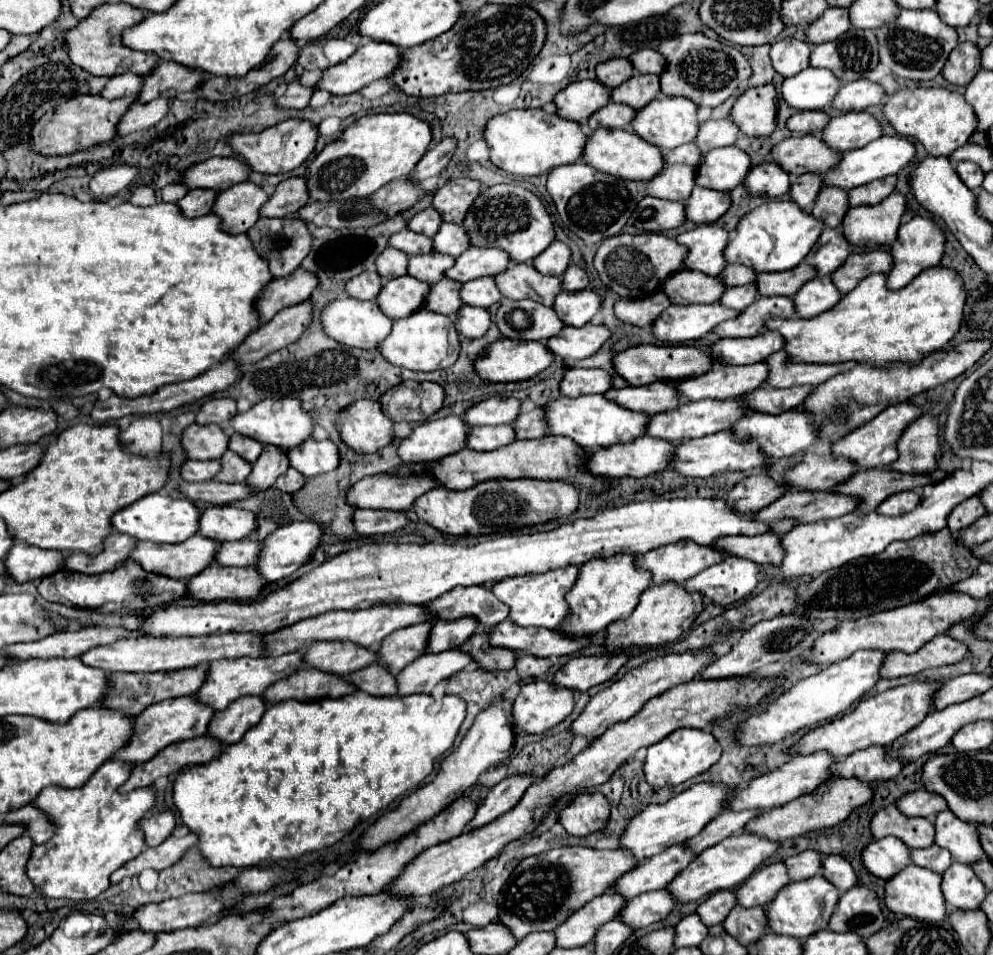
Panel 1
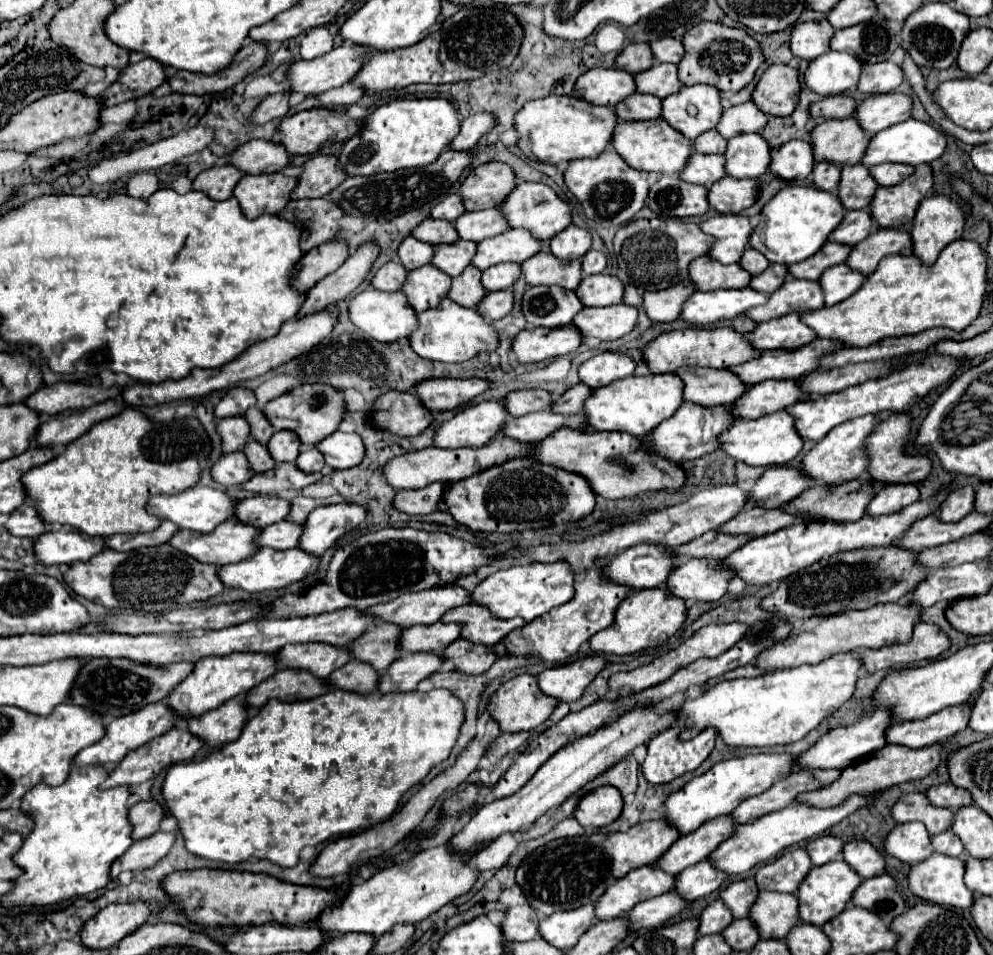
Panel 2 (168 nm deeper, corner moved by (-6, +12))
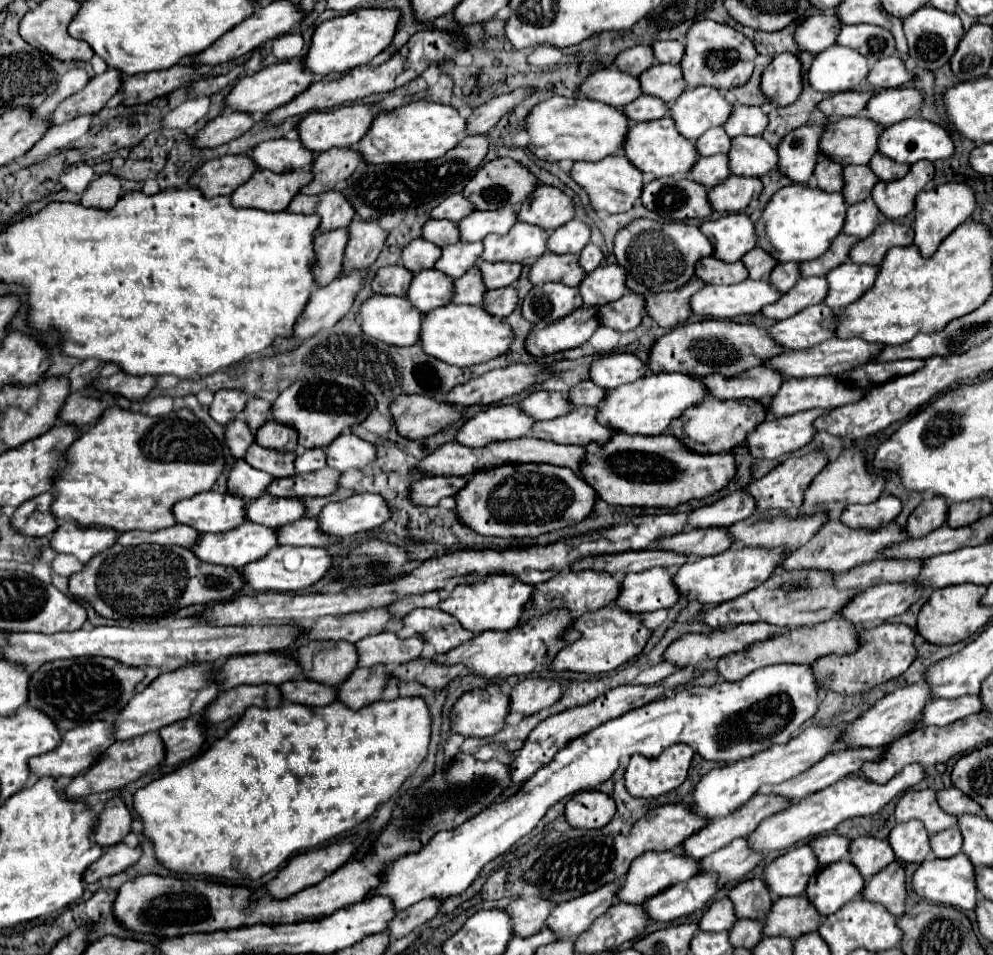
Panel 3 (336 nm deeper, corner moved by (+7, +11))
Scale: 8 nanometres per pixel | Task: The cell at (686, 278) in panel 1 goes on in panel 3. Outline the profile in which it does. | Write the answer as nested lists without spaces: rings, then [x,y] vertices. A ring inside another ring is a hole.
[[[712,256],[700,258],[700,262],[696,262],[694,272],[704,284],[738,284],[748,276],[742,262],[726,264]]]

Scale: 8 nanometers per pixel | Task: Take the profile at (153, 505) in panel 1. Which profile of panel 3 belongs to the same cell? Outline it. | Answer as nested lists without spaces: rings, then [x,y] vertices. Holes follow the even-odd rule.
[[[200,492],[172,506],[176,522],[186,524],[200,534],[226,532],[244,522],[244,500],[228,492]]]

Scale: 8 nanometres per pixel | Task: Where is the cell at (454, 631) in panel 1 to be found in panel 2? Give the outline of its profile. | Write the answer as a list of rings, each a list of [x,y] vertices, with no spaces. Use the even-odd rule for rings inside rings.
[[[435,623],[435,625],[415,625],[403,629],[401,649],[407,653],[435,653],[441,655],[447,645],[459,637],[461,625],[455,623]]]

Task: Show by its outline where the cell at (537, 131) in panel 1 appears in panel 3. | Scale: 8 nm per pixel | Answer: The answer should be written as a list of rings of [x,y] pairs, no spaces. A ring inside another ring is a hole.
[[[552,96],[536,104],[524,120],[524,128],[530,134],[528,150],[544,162],[560,162],[566,158],[574,162],[602,160],[610,154],[620,154],[628,126],[628,118],[618,108],[588,98],[564,96]]]

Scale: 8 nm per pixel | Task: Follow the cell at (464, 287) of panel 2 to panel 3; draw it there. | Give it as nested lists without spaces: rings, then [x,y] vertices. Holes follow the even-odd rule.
[[[472,266],[464,276],[454,280],[454,304],[480,304],[486,288],[480,278],[478,266]]]

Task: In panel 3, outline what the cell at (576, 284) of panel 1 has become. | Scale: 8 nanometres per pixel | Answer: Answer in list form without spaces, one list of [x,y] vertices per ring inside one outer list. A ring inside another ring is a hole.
[[[586,244],[584,250],[580,252],[580,268],[588,274],[592,270],[596,270],[602,262],[602,252],[600,248],[596,248],[594,244]]]

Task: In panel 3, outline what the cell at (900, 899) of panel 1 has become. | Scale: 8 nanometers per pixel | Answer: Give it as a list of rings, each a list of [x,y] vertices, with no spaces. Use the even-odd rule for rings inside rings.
[[[956,854],[952,858],[934,858],[924,860],[912,876],[912,888],[918,896],[936,902],[936,904],[950,904],[962,910],[974,910],[976,906],[976,884],[974,884],[974,868],[966,854]]]

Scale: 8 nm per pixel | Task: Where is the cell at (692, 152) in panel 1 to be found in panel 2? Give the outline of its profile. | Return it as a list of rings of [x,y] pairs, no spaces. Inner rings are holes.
[[[709,131],[709,133],[699,135],[699,137],[693,141],[693,147],[695,147],[695,151],[699,151],[699,153],[725,153],[725,149],[727,149],[727,139],[721,137],[717,131]]]

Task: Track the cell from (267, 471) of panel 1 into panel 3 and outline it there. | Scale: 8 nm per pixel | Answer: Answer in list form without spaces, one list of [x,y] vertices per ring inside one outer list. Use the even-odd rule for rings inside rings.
[[[274,420],[260,426],[256,432],[256,444],[270,448],[270,450],[282,450],[282,452],[294,452],[296,450],[296,430],[290,426],[282,426]]]

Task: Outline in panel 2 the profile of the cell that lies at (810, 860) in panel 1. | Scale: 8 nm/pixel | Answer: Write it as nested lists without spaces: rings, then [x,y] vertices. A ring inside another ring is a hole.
[[[821,835],[821,837],[811,839],[811,841],[805,845],[805,849],[809,851],[809,857],[811,857],[813,865],[825,865],[825,863],[835,861],[835,859],[841,857],[843,845],[845,845],[845,841],[839,839],[839,837]]]

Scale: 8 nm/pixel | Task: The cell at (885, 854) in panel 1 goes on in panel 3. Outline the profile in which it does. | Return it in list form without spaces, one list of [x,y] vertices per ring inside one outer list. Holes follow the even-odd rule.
[[[918,820],[896,824],[888,836],[888,842],[896,854],[896,860],[906,864],[920,864],[930,852],[928,834]]]

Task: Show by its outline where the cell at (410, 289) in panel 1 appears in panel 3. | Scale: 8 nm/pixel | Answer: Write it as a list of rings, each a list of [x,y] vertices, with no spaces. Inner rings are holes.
[[[434,268],[420,270],[418,274],[414,274],[406,296],[414,304],[416,310],[422,310],[422,314],[426,314],[426,312],[450,302],[452,280]]]

